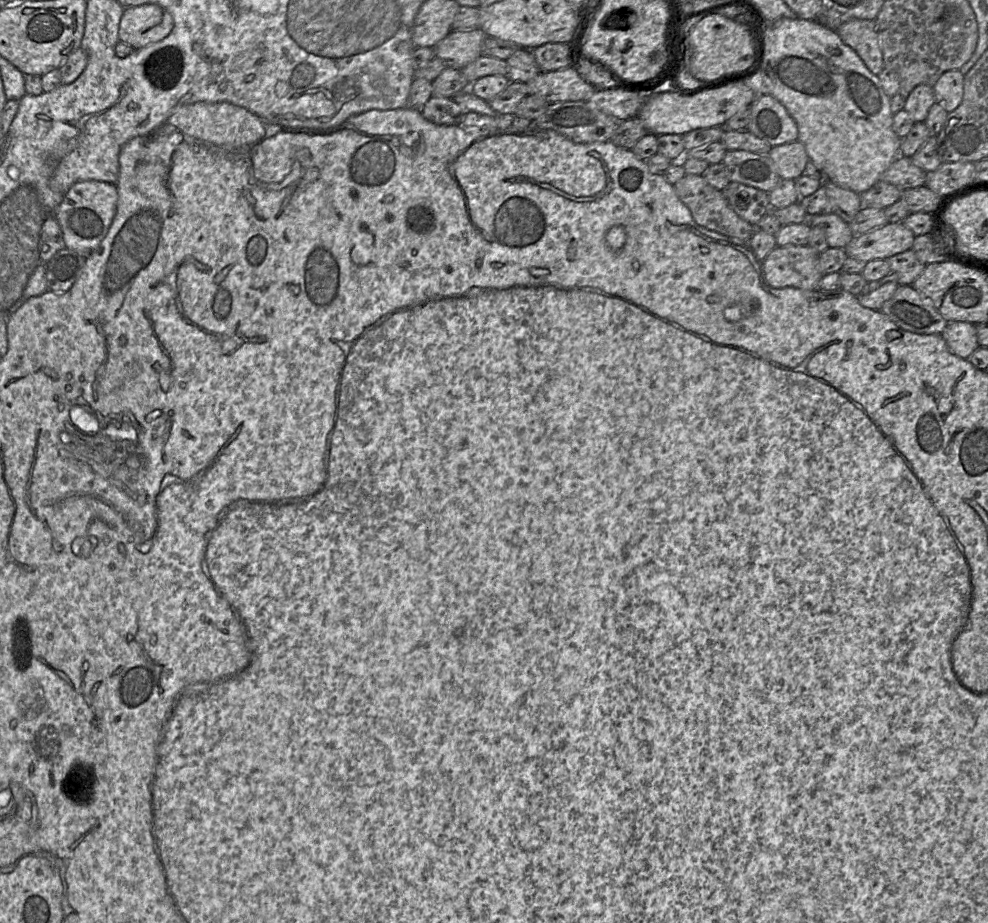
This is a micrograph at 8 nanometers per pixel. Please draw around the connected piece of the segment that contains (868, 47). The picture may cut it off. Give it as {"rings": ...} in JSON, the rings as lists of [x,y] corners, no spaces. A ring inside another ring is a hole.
{"rings":[[[851,19],[839,26],[836,32],[859,55],[870,72],[878,76],[884,63],[874,20]]]}

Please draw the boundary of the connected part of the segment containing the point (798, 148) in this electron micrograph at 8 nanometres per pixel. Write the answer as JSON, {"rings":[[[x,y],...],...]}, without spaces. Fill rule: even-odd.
{"rings":[[[799,141],[774,146],[768,156],[774,163],[781,179],[797,179],[803,175],[809,161],[805,147]]]}

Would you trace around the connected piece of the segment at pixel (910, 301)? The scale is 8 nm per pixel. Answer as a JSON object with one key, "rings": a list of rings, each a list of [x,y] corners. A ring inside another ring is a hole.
{"rings":[[[899,285],[880,311],[901,329],[917,334],[941,334],[948,321],[911,285]]]}

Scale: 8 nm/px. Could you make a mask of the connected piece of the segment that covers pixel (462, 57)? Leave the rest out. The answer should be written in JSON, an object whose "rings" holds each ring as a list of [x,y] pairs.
{"rings":[[[481,28],[452,30],[434,46],[436,57],[447,67],[460,70],[483,54],[486,37]]]}

